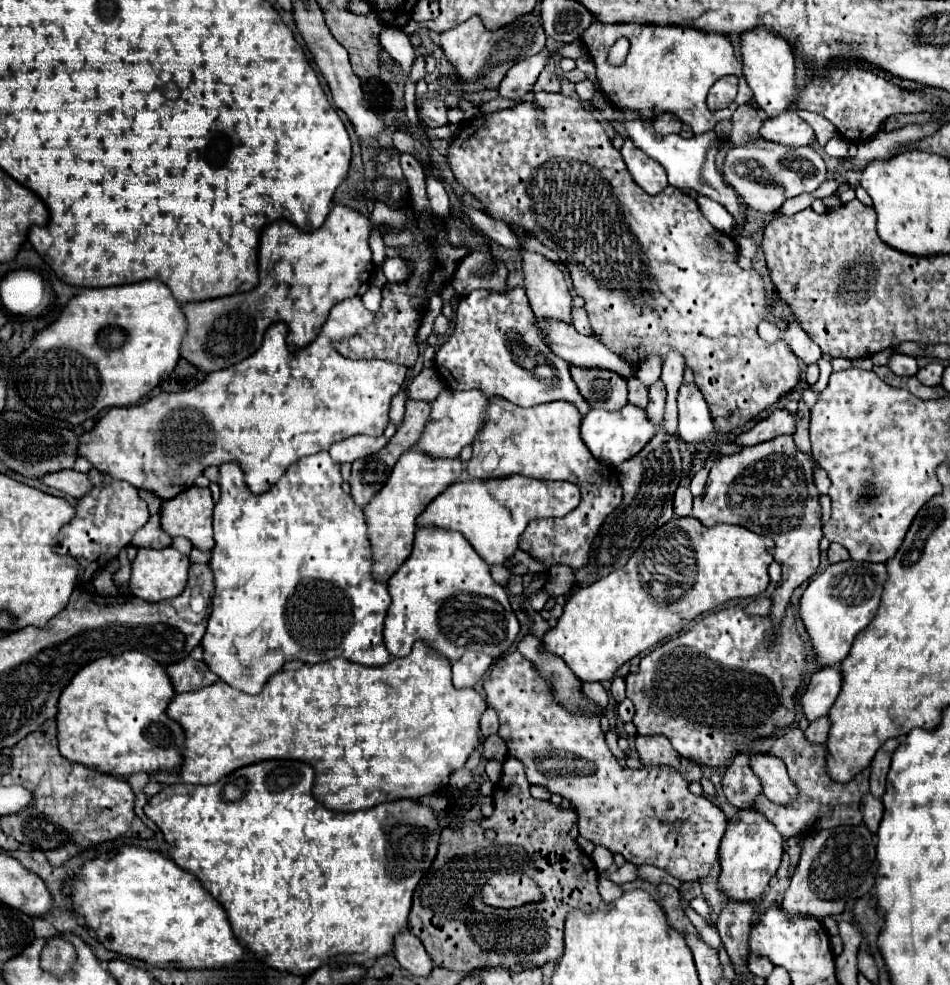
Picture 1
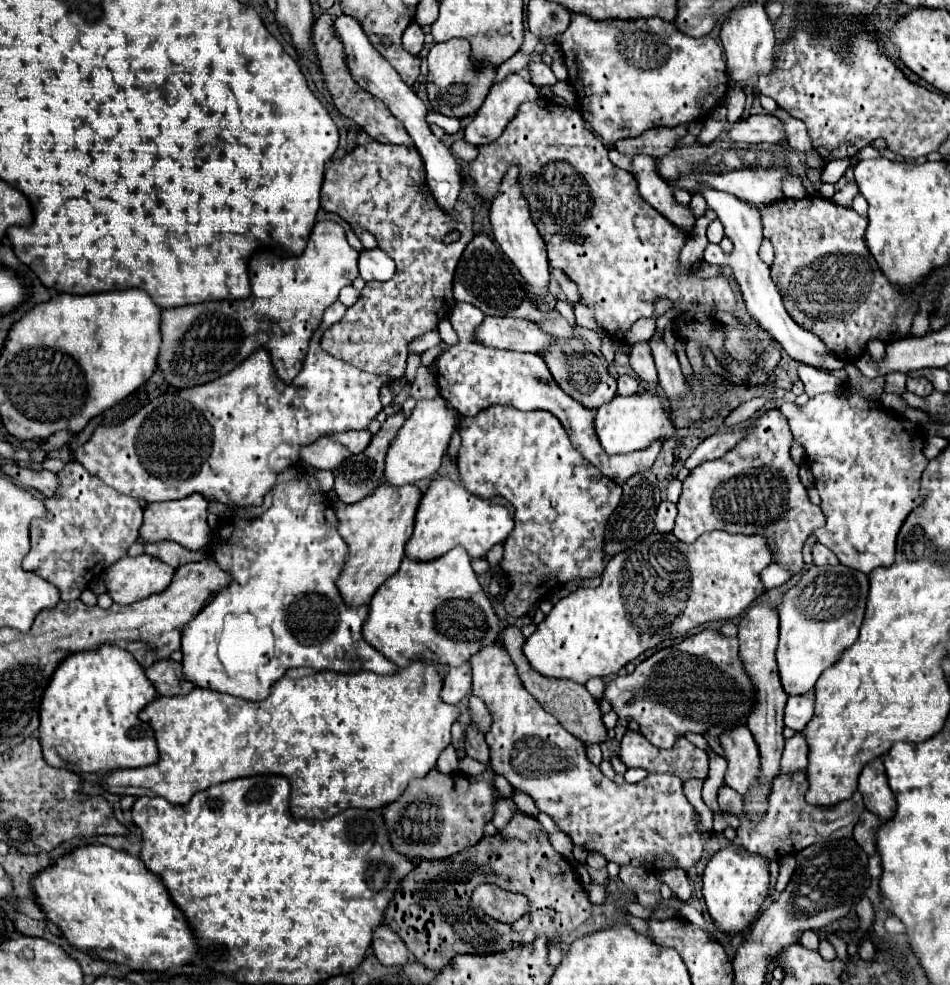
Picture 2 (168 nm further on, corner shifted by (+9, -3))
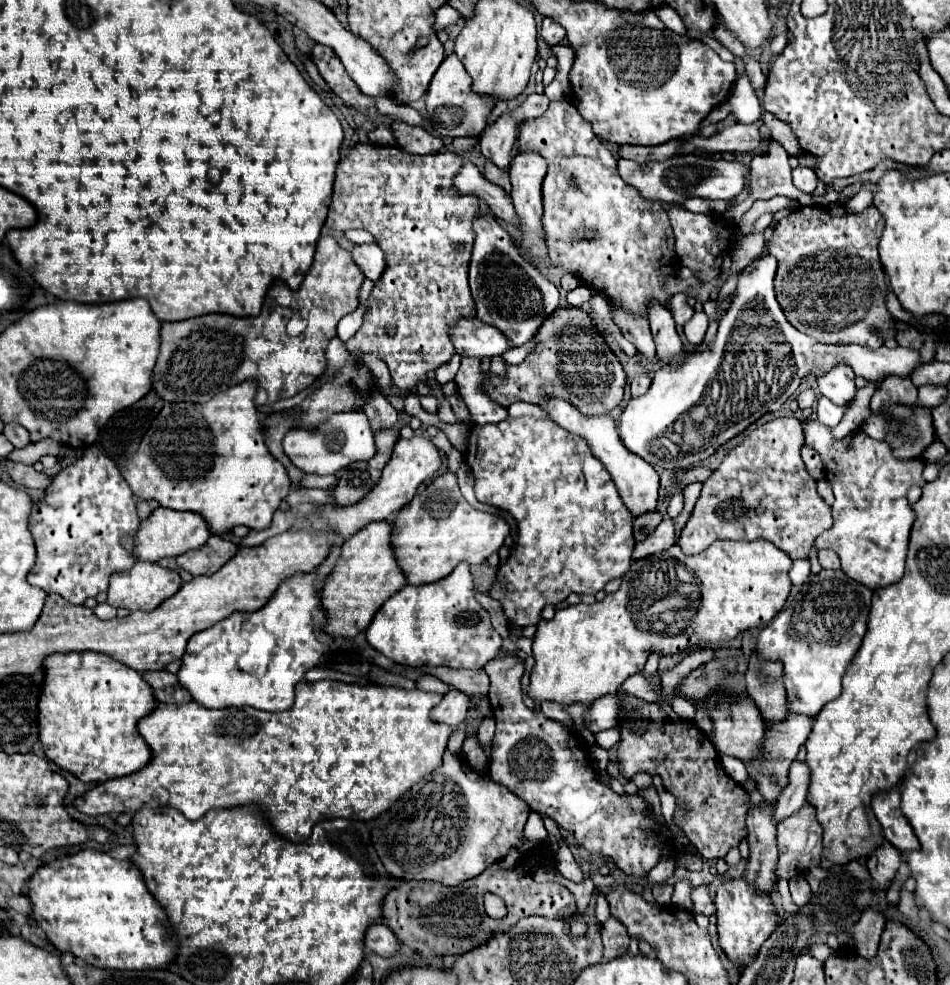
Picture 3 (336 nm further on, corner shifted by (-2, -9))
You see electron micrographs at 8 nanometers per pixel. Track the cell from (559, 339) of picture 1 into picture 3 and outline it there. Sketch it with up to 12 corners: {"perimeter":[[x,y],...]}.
{"perimeter":[[477,318],[449,336],[459,356],[501,356],[509,340]]}

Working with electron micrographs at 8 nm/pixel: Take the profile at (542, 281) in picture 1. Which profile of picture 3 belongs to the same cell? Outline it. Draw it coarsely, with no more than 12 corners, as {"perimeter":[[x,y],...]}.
{"perimeter":[[517,152],[509,176],[521,220],[523,248],[545,256],[541,240],[541,182],[539,152]]}

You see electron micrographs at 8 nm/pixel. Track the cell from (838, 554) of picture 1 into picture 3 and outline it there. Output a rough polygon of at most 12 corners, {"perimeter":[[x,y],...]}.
{"perimeter":[[819,550],[823,568],[839,568],[839,556],[833,550]]}

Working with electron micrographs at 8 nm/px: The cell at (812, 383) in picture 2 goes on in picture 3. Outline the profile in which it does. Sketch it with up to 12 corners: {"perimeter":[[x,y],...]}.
{"perimeter":[[825,396],[817,402],[817,420],[833,428],[847,408],[831,404]]}

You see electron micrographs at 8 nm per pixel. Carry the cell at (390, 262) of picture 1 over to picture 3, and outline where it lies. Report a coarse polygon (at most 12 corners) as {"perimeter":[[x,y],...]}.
{"perimeter":[[357,244],[353,262],[369,280],[379,280],[385,256],[377,244]]}

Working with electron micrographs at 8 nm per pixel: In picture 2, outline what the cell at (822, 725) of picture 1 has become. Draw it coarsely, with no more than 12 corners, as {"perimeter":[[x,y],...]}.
{"perimeter":[[796,732],[784,744],[782,770],[806,770],[808,742]]}

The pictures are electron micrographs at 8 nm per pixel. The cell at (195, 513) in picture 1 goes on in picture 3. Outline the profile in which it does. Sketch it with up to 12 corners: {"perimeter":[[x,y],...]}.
{"perimeter":[[155,508],[135,534],[135,558],[157,562],[201,548],[195,512]]}

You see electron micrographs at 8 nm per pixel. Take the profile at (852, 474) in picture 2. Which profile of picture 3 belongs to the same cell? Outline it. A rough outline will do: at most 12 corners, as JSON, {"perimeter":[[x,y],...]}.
{"perimeter":[[805,422],[833,526],[817,548],[877,590],[903,576],[923,460]]}

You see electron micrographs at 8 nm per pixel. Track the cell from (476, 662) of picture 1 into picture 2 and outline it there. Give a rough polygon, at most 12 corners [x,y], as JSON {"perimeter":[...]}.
{"perimeter":[[470,664],[450,668],[442,700],[458,704],[470,694]]}

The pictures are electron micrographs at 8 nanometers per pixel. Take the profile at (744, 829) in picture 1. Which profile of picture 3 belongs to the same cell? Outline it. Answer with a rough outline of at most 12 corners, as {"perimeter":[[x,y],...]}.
{"perimeter":[[743,878],[717,890],[717,938],[749,966],[779,922]]}

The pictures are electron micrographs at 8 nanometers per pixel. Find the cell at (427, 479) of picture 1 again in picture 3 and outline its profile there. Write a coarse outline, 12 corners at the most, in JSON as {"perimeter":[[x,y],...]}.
{"perimeter":[[391,524],[341,548],[321,602],[329,636],[368,627],[407,578]]}

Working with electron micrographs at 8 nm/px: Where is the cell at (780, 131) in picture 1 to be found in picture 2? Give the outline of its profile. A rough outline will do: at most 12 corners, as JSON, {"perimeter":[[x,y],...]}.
{"perimeter":[[758,114],[730,128],[736,142],[786,142],[774,114]]}

